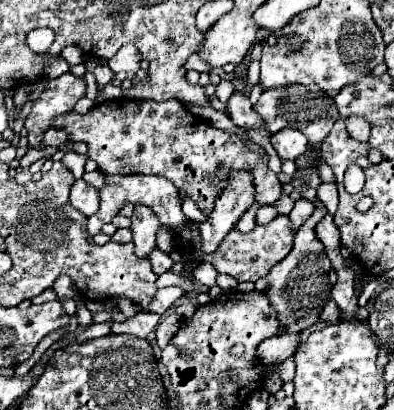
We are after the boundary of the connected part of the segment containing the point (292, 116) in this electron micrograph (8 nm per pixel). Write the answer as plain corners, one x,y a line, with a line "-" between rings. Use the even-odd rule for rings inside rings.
294,84
294,86
288,86
284,92
282,90
262,92
262,96
254,104
254,108
264,118
264,122
268,124
268,130
272,134
276,134
282,128
298,128
308,138
308,146
312,150
320,148
322,140
332,130
332,126
336,122
336,114
338,114
334,98
328,96
326,92
322,92
316,84
308,84
308,86

